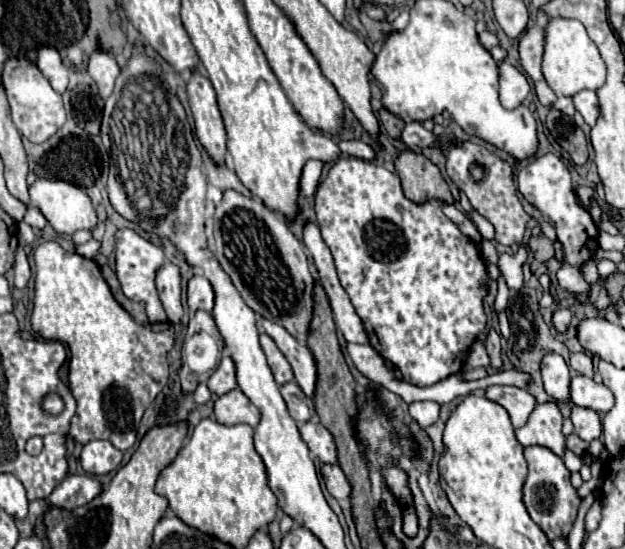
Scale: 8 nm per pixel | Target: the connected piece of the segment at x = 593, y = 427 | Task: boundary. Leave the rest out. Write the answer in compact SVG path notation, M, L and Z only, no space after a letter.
M572 407L572 423L574 423L574 433L582 441L592 441L602 435L602 421L596 411L584 409L584 407Z

